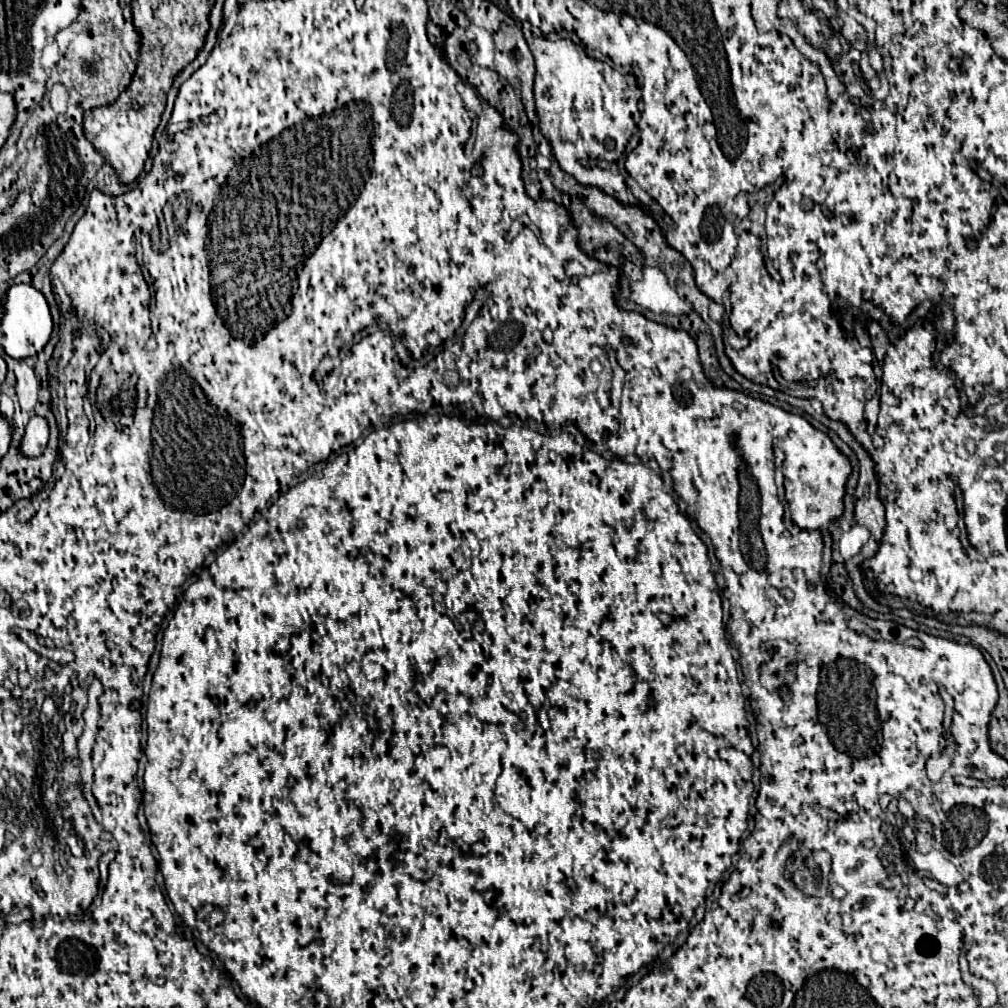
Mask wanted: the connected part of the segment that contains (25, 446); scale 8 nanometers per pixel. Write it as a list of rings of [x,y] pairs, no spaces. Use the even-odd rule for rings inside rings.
[[[39,415],[31,417],[29,423],[25,425],[25,435],[21,439],[21,447],[19,447],[21,455],[23,457],[39,457],[45,451],[47,437],[49,437],[47,421]]]

